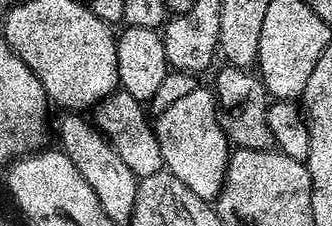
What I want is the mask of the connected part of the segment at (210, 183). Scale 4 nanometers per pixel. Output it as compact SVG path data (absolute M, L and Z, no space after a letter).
M198 85L191 93L186 93L180 101L175 101L171 109L163 109L155 119L155 130L159 137L159 149L163 149L164 170L183 181L196 197L208 201L216 200L225 184L225 174L231 154L231 144L221 128L221 117L217 109L217 96L205 85Z

